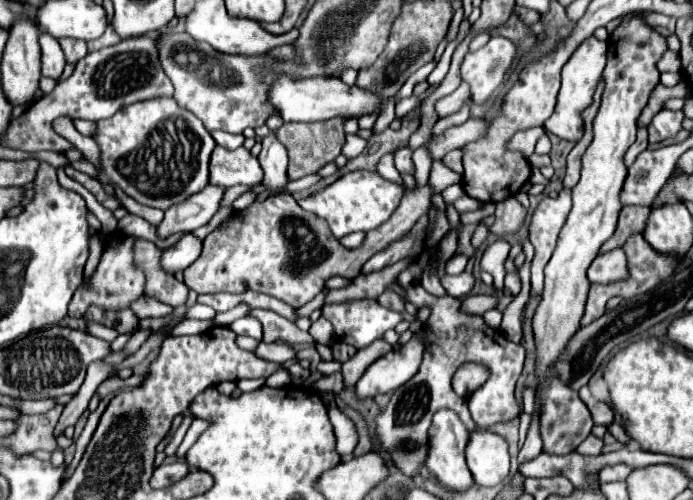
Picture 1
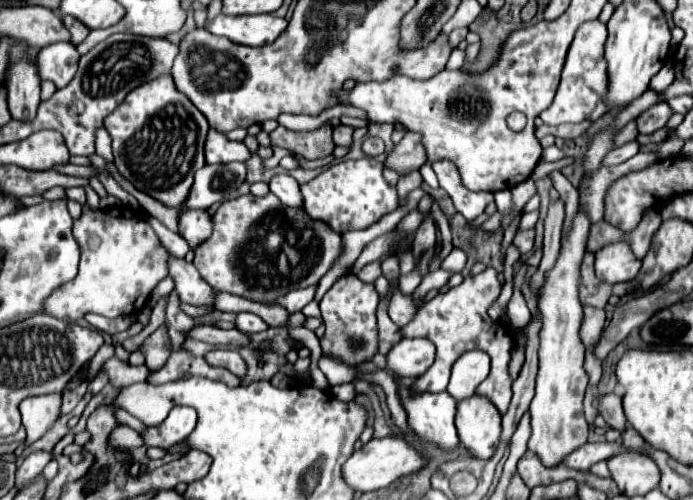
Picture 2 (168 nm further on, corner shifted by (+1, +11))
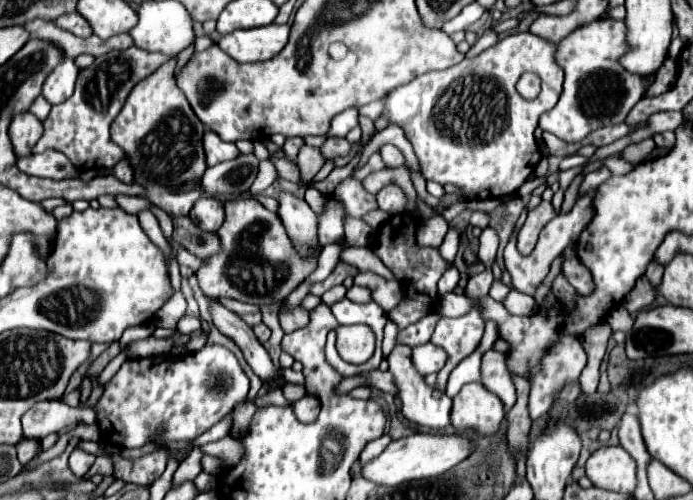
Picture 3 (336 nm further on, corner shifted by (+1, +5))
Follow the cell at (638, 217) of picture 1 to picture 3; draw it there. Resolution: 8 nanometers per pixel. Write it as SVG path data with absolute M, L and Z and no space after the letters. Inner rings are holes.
M651 259L649 265L647 265L647 273L645 273L645 275L649 277L649 281L651 281L653 285L659 285L659 281L661 281L661 277L663 277L663 267L659 267L659 265L655 263L655 259Z

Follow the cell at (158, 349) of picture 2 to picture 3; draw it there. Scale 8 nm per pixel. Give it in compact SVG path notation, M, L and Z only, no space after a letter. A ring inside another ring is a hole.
M177 291L159 311L157 311L157 327L163 327L163 329L175 329L177 327L177 321L185 315L185 299L181 295L181 291Z

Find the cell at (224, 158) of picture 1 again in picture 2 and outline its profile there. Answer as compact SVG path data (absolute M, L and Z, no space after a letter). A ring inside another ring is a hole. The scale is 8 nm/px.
M209 129L205 141L205 159L207 163L231 163L231 161L247 161L251 157L245 143L231 141L223 133Z

